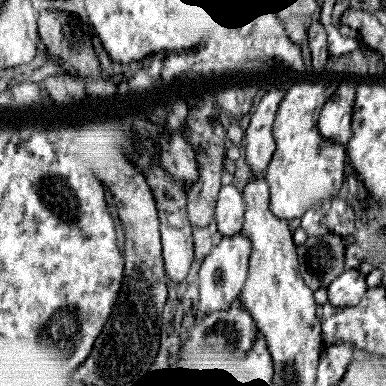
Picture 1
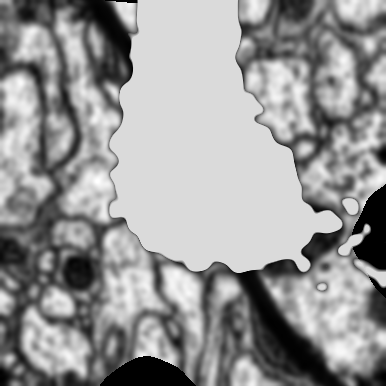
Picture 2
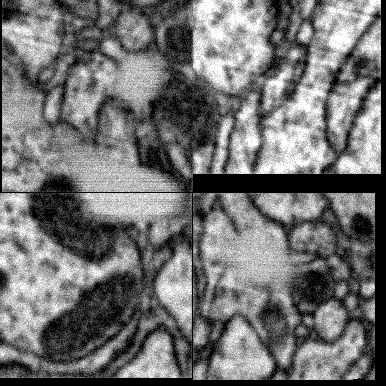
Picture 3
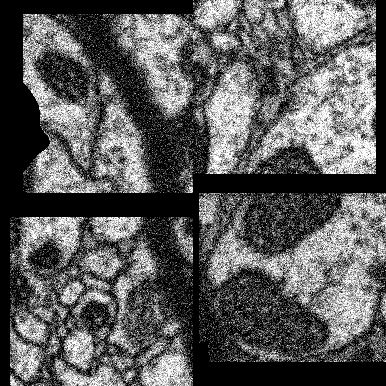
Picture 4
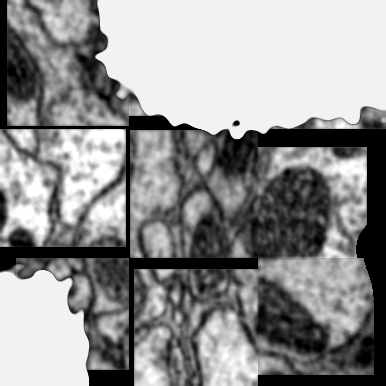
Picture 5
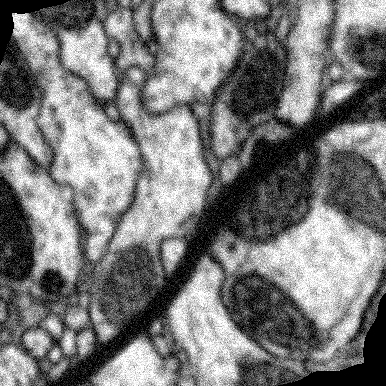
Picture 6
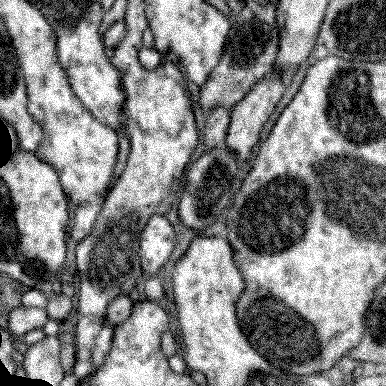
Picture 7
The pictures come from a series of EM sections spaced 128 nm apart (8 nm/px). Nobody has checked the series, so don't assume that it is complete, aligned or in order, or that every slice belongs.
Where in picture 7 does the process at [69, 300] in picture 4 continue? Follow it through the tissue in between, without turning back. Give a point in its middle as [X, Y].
[60, 306]

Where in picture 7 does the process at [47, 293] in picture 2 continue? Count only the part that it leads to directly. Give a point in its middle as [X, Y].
[43, 371]

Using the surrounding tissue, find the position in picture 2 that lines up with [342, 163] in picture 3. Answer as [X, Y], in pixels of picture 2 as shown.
[46, 177]

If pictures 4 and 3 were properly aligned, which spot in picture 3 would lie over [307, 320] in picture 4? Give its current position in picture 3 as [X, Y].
[60, 326]

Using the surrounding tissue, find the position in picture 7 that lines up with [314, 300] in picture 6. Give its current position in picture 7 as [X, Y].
[325, 313]

